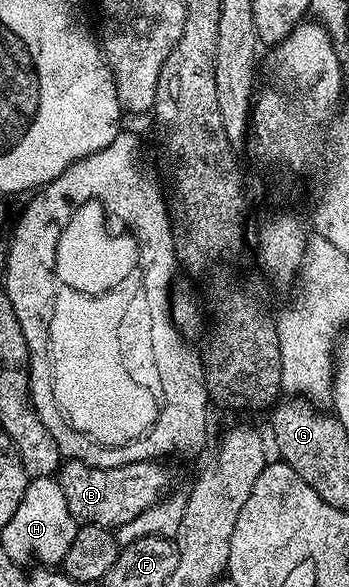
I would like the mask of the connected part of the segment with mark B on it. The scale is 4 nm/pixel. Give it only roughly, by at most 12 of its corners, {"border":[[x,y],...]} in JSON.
{"border":[[159,461],[94,467],[57,478],[76,524],[114,529],[168,494]]}

